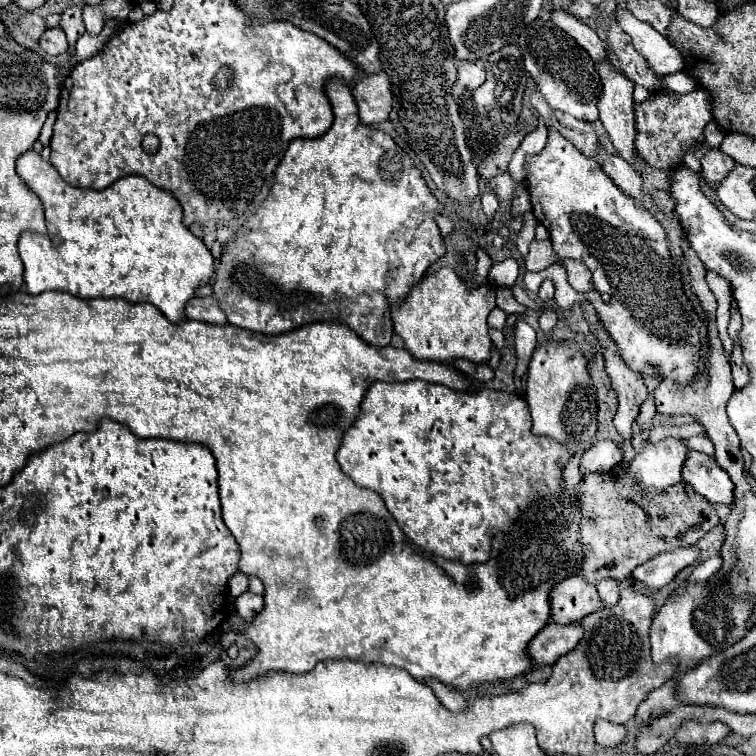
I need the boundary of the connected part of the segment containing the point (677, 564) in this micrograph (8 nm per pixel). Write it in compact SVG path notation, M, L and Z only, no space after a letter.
M698 546L674 548L670 552L662 552L660 556L648 560L646 564L640 564L640 568L632 572L632 578L638 584L646 584L648 588L658 590L668 582L672 582L680 570L694 564L698 558L700 558Z

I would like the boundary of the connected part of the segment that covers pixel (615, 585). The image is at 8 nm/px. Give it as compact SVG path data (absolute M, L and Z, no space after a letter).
M604 578L596 584L602 600L608 604L608 606L614 606L620 598L620 580L614 580L614 578Z

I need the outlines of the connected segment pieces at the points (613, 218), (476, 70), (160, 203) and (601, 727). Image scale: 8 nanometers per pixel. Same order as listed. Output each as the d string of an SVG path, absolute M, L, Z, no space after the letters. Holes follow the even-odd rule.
M548 128L548 140L542 152L526 158L526 188L530 192L532 212L540 224L544 224L550 232L552 248L558 256L558 262L550 264L540 272L526 272L524 286L528 292L538 292L540 284L546 278L554 280L556 296L560 308L568 310L572 304L580 304L582 300L590 300L598 310L598 316L610 336L616 340L624 362L634 370L640 372L646 364L656 364L664 378L670 378L678 384L690 384L698 372L700 362L704 360L708 348L706 342L700 338L700 318L692 310L690 300L682 292L682 282L678 268L674 266L668 244L666 232L660 222L644 210L636 200L624 194L608 174L588 156L580 154L570 140L560 136L560 132ZM564 260L580 260L592 272L592 290L582 294L576 292L566 278Z
M484 58L478 60L462 60L458 64L458 80L452 88L452 94L456 96L456 100L468 100L470 92L474 88L478 88L482 82L486 80L486 72L484 72Z
M28 150L16 160L22 182L40 198L46 214L46 234L22 232L18 252L24 262L24 282L30 294L46 290L68 292L76 298L126 298L128 302L150 302L170 322L184 318L184 306L198 286L208 284L214 274L214 258L206 244L196 238L182 222L182 206L174 194L156 188L144 176L124 176L106 190L74 188L62 180L58 170L38 152Z
M598 720L594 727L596 742L604 748L616 748L626 738L626 728L621 724L610 724L606 720Z

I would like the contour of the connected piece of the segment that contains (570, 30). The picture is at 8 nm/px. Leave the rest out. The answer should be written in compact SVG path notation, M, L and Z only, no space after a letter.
M552 10L550 12L550 20L560 28L564 30L566 34L570 34L590 56L594 62L600 62L606 58L606 50L604 50L604 44L602 40L598 38L598 34L586 26L582 20L578 20L576 16L564 12L564 10Z

